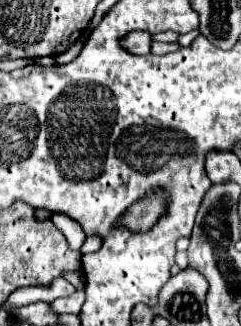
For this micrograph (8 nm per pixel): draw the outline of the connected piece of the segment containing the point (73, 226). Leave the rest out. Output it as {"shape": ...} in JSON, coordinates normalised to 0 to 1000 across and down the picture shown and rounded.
{"shape":[[[220,656],[212,675],[220,675],[220,687],[270,718],[295,767],[336,767],[336,755],[344,755],[344,742],[353,742],[361,724],[353,724],[344,699],[328,693],[328,681],[311,681],[311,675],[303,675],[295,663],[278,663],[278,656]]]}

